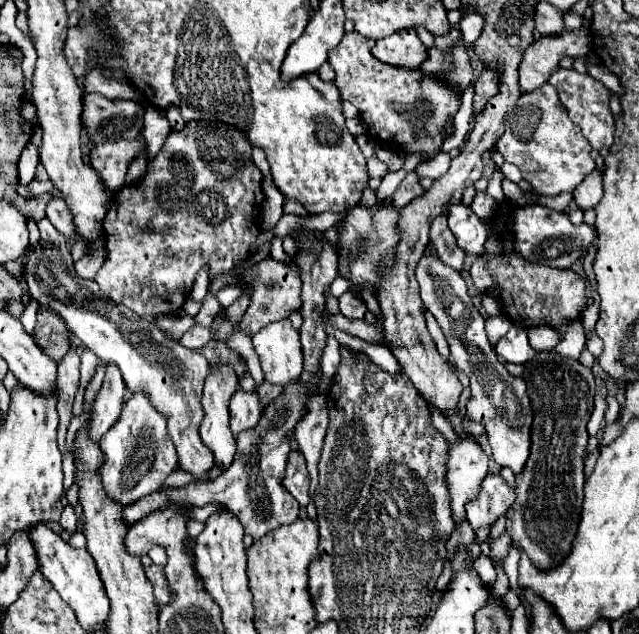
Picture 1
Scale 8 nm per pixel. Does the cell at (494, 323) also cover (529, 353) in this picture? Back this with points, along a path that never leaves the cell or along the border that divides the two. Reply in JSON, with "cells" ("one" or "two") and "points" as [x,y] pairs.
{"cells":"two","points":[[495,349],[498,345],[498,342],[510,331],[512,324]]}

